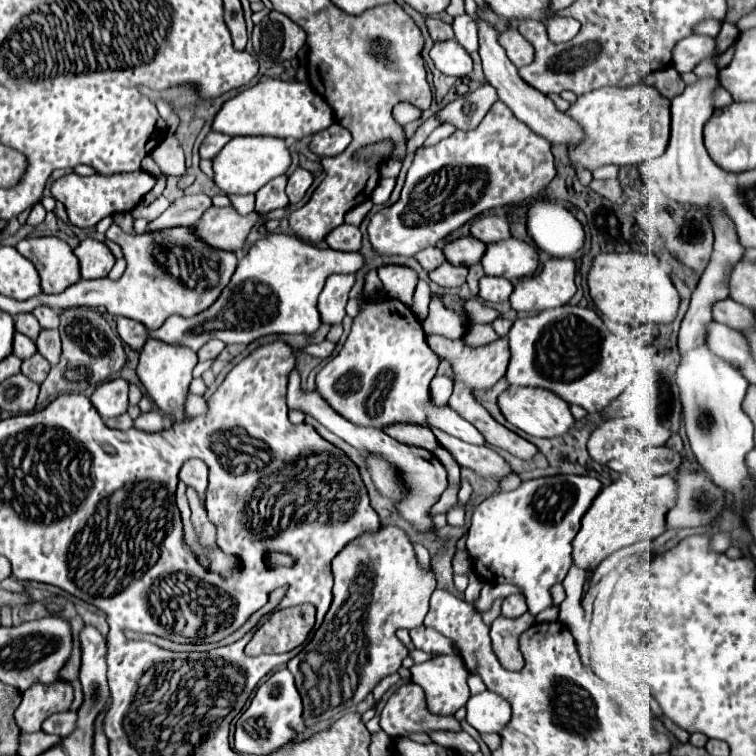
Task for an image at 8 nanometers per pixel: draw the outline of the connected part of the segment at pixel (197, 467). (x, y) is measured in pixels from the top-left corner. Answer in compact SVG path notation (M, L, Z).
M200 458L186 460L180 468L180 480L184 484L190 484L198 492L198 496L204 500L206 488L208 488L208 466Z

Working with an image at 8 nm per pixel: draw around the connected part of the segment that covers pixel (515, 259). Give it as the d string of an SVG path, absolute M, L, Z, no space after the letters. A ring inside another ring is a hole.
M508 238L496 244L488 244L480 264L488 276L504 276L514 282L536 272L538 252L528 242Z

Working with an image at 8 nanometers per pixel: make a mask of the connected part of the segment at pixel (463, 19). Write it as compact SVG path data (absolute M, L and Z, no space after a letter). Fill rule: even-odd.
M468 14L456 16L452 28L454 28L454 38L464 46L464 50L468 50L470 54L478 50L478 30Z

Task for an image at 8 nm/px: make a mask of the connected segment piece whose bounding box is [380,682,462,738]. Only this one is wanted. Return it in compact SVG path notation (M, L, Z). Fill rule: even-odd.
M402 684L386 702L380 714L380 726L392 738L414 732L450 730L460 732L462 726L454 716L432 716L426 708L424 692L416 684Z

